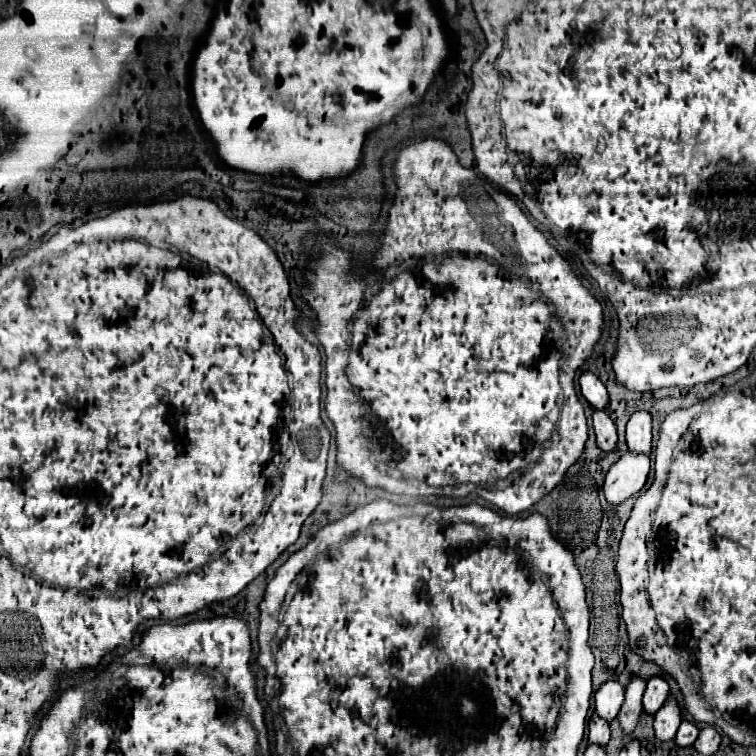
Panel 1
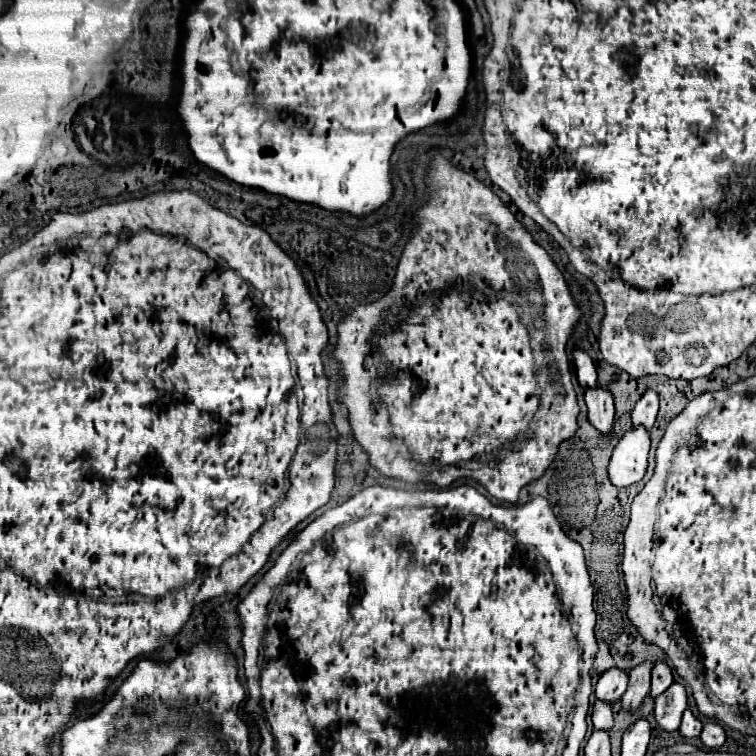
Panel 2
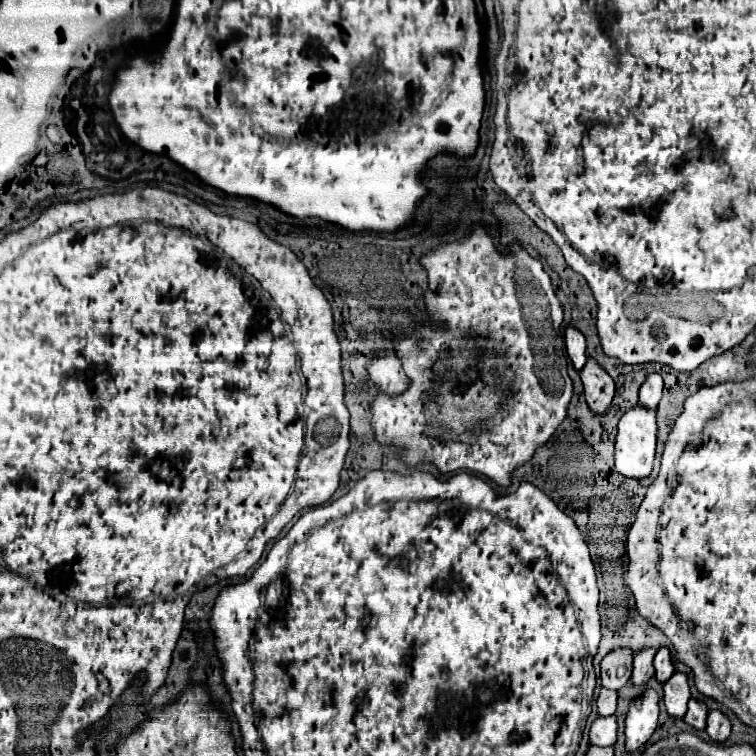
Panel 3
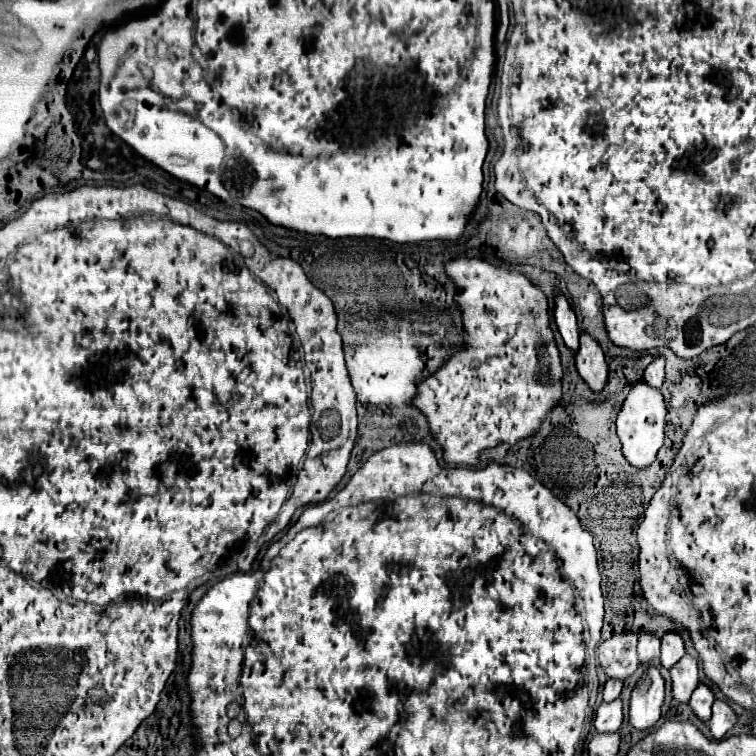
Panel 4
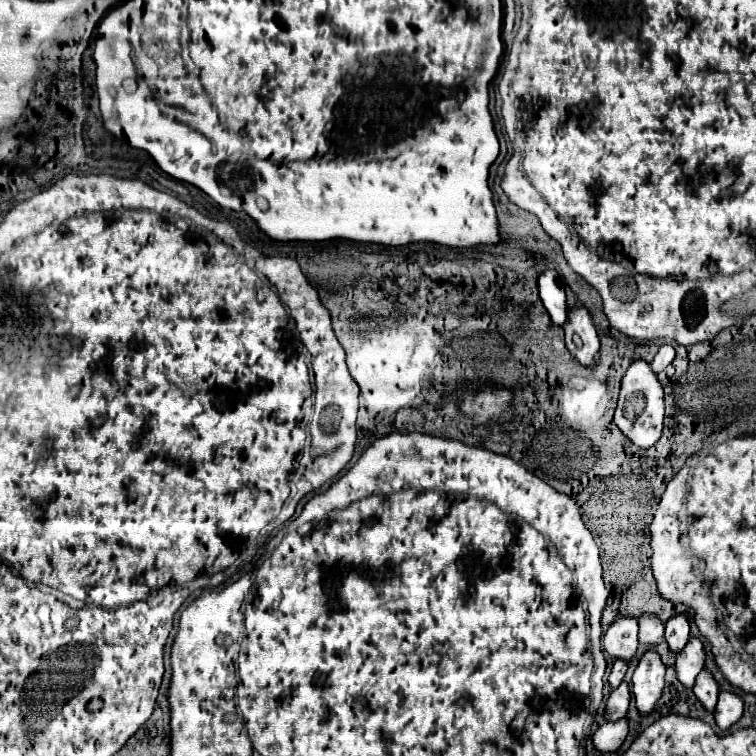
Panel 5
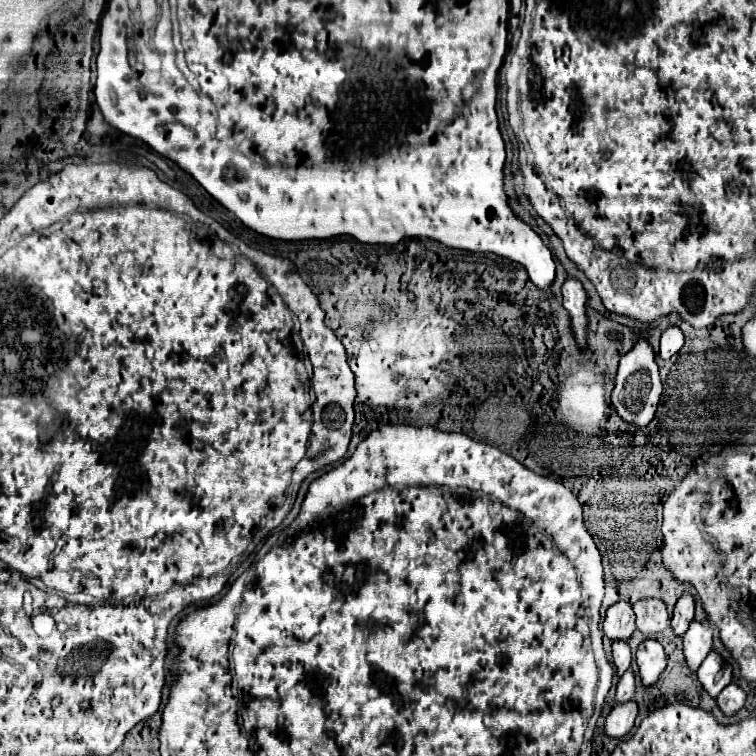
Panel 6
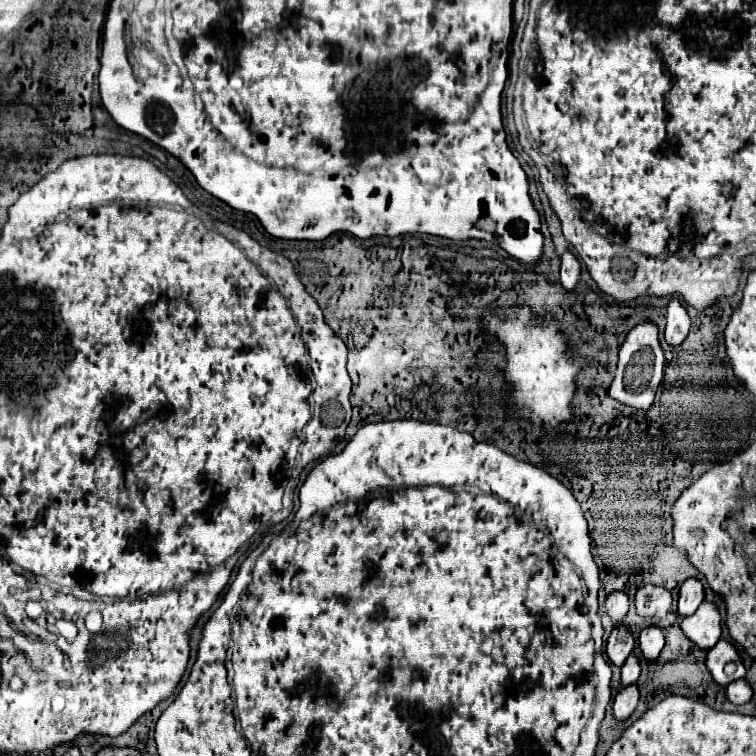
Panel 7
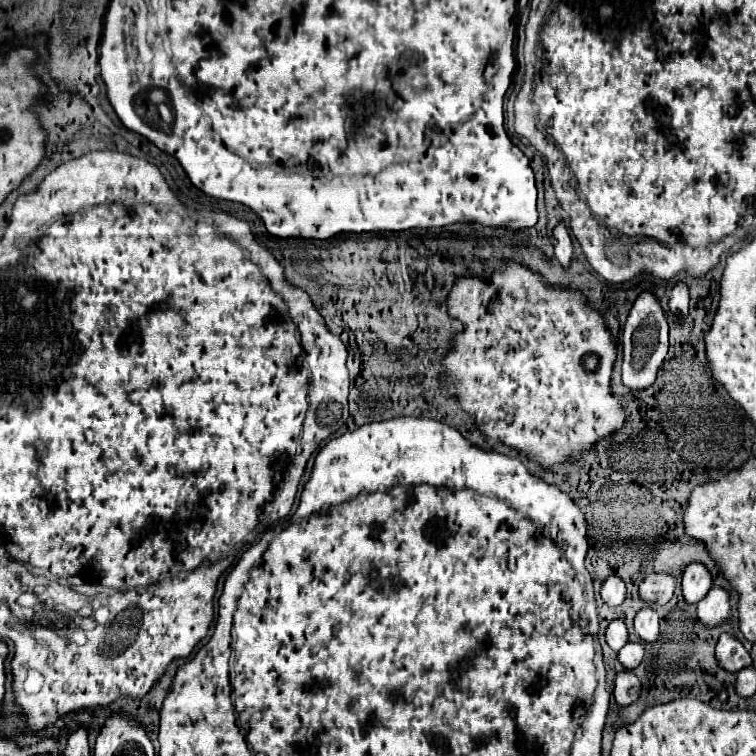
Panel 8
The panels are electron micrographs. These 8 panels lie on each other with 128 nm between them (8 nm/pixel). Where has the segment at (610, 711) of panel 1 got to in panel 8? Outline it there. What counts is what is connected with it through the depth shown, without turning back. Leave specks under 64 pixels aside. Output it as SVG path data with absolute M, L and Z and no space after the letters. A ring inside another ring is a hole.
M608 576L606 582L602 584L600 598L608 606L620 606L624 602L624 598L626 598L626 586L624 586L624 582L618 576Z

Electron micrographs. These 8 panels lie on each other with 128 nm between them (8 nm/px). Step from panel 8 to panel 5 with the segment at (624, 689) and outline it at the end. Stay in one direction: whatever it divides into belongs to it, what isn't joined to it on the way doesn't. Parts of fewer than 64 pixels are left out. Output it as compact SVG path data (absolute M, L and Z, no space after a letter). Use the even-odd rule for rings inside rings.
M618 720L616 724L604 724L600 726L594 736L592 736L592 742L594 742L594 748L598 752L616 752L624 738L628 736L628 720Z

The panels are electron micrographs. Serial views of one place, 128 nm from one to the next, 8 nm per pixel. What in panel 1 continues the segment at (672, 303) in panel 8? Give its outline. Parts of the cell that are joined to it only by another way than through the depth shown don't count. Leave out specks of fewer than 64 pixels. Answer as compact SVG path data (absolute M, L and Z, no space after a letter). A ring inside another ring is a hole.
M634 412L626 426L626 444L634 454L650 454L652 416L648 412Z

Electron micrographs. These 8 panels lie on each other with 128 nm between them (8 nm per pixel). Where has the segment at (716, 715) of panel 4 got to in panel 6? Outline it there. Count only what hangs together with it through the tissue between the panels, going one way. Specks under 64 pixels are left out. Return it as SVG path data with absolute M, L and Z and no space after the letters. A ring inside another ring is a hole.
M728 684L728 686L720 692L720 696L716 698L718 708L720 708L722 714L726 714L726 716L734 716L734 714L744 706L744 702L746 702L746 694L744 694L744 690L740 690L736 684Z

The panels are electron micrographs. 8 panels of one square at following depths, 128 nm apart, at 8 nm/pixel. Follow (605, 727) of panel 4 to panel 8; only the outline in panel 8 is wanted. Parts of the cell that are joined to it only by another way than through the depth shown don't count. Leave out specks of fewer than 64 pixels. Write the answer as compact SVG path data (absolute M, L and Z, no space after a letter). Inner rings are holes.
M630 642L626 644L620 652L618 652L618 660L622 664L624 670L634 670L638 668L638 664L642 662L644 658L644 646L642 644L636 644L636 642Z

